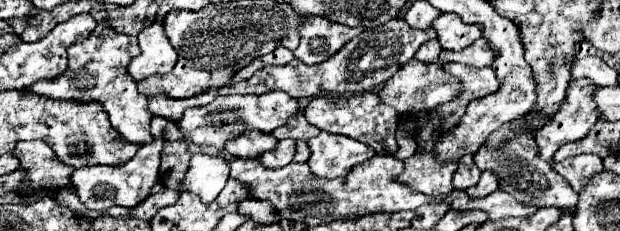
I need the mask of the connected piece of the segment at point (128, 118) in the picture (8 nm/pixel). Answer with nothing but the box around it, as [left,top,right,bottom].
[30,23,152,145]

